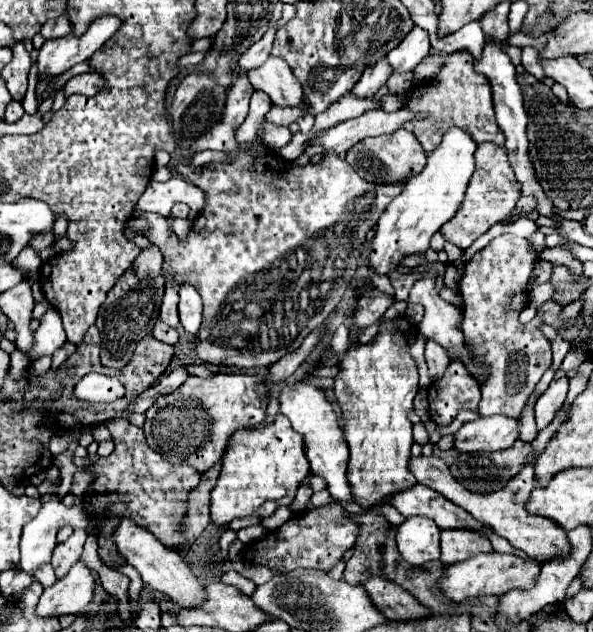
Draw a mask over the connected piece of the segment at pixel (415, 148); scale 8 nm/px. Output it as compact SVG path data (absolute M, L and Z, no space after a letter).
M400 128L392 136L376 136L376 138L358 142L354 148L346 152L346 162L360 174L360 178L368 182L398 184L422 172L422 168L426 166L426 154L424 154L424 148L418 144L416 136Z

